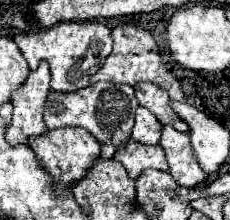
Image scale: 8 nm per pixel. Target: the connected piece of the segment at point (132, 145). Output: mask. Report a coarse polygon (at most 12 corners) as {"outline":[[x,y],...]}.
{"outline":[[128,140],[116,148],[128,176],[146,168],[168,170],[164,150]]}

